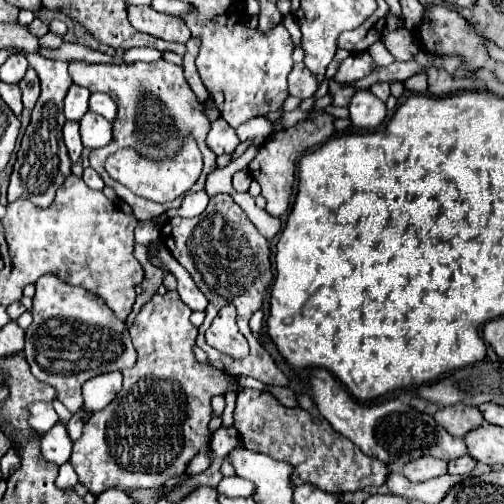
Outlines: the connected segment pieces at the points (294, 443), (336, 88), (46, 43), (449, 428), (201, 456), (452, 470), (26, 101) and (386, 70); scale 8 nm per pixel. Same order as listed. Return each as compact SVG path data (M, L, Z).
M242 390L236 398L234 426L242 434L242 448L292 464L292 488L298 486L298 478L302 484L312 484L330 494L356 492L386 482L388 468L384 462L362 454L348 438L334 432L324 418L314 416L304 408L286 408L268 392Z
M330 78L330 94L334 96L334 106L348 106L352 94L354 94L354 88L346 86L346 84L338 84Z
M51 32L46 33L38 39L39 45L43 48L55 49L61 46L63 38Z
M446 406L434 414L434 420L452 436L464 438L470 430L484 424L484 418L476 406Z
M201 451L198 455L196 455L188 465L185 473L187 475L187 479L195 476L196 474L202 473L211 465L211 460L207 456L206 451Z
M462 456L462 458L456 458L456 460L448 462L448 474L468 476L468 474L472 474L474 466L476 466L476 460L472 456Z
M28 68L26 76L20 80L20 90L22 90L22 104L24 108L32 110L36 100L38 100L38 94L40 94L40 82L38 82L38 74L34 68Z
M414 60L407 62L394 61L388 66L376 67L370 75L361 80L352 82L351 85L356 90L365 90L369 89L373 84L377 82L404 82L412 75L419 72L425 73L426 71Z

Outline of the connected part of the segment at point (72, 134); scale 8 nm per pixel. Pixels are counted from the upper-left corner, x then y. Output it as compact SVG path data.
M66 122L64 124L64 142L68 148L68 156L72 162L76 162L82 154L82 140L80 140L80 132L78 132L78 122Z

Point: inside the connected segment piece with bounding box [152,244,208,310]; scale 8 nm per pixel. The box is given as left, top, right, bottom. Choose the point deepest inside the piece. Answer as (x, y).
(193, 298)

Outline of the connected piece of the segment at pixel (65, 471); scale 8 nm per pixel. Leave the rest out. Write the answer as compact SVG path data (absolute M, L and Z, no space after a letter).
M72 464L60 466L60 476L58 476L56 484L58 484L58 488L72 488L78 484L78 476L76 476Z

